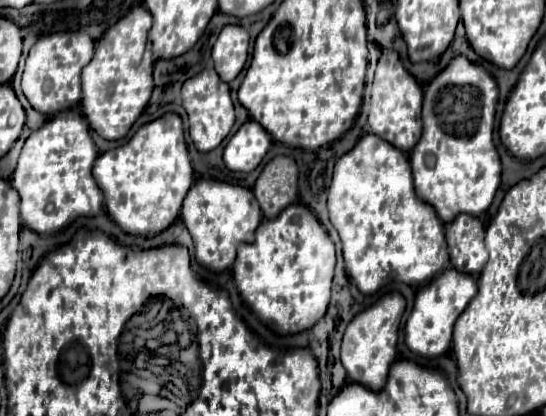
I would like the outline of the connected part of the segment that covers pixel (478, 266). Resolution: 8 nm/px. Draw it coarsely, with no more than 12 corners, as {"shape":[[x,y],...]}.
{"shape":[[472,215],[446,225],[450,263],[480,275],[488,261],[484,225]]}

